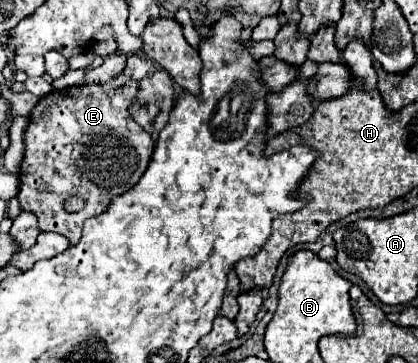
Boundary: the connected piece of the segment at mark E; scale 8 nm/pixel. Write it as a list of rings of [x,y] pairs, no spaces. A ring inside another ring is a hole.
[[[129,55],[127,67],[121,73],[121,77],[115,77],[113,81],[107,81],[105,85],[81,85],[81,87],[67,87],[61,91],[51,91],[35,105],[29,117],[29,127],[23,137],[25,153],[23,153],[23,163],[19,167],[17,199],[19,199],[21,211],[29,211],[37,217],[37,225],[41,231],[61,233],[69,239],[71,245],[77,245],[81,239],[83,221],[89,217],[101,215],[105,209],[109,209],[113,197],[123,195],[141,179],[141,175],[149,167],[155,141],[145,129],[141,129],[129,117],[129,105],[133,103],[133,97],[137,95],[139,81],[147,77],[149,73],[155,73],[153,61],[149,61],[145,55]],[[43,185],[47,187],[45,193],[39,191]],[[71,195],[77,195],[85,201],[85,207],[77,213],[63,211],[63,201]]]

